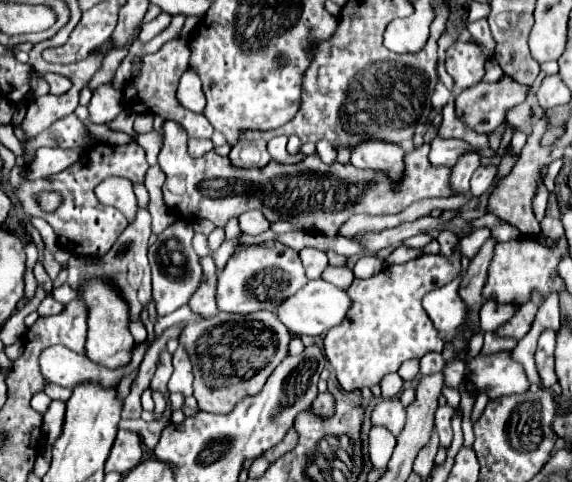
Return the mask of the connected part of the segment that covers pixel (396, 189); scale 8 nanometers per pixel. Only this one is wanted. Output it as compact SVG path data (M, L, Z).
M165 122L163 126L165 140L159 152L159 166L167 176L163 198L167 208L185 222L205 218L223 228L231 218L237 218L247 210L261 210L271 224L277 220L289 220L299 230L315 230L327 238L335 238L339 228L353 214L399 214L417 200L453 196L449 186L449 168L435 168L429 164L429 144L405 154L403 178L395 182L395 186L389 186L391 182L387 182L387 174L379 174L377 170L355 170L355 166L341 164L337 160L333 164L325 164L319 154L311 154L299 164L269 162L261 170L237 168L227 156L219 156L213 150L201 158L193 158L187 152L187 132L171 124L175 122Z

